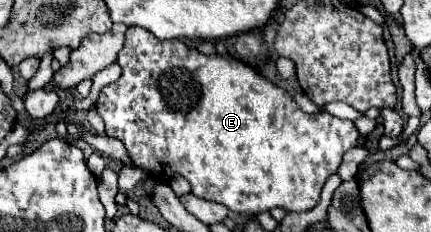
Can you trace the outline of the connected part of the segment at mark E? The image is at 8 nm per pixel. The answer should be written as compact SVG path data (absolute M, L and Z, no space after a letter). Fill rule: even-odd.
M132 26L126 30L126 42L118 54L118 64L122 68L122 76L114 84L108 84L106 88L102 88L98 102L96 102L96 110L106 122L106 134L112 138L118 138L126 146L130 158L134 160L134 166L138 166L154 176L166 174L168 180L172 180L174 176L184 176L192 184L194 196L204 198L204 200L212 200L212 202L220 202L238 214L260 214L260 212L268 212L272 208L284 208L288 212L312 210L320 202L320 190L322 190L324 182L328 180L328 176L336 174L344 152L354 148L360 138L360 132L356 130L354 122L350 122L350 120L340 120L328 112L304 114L298 108L298 104L294 102L294 98L284 88L272 84L268 78L258 74L248 64L244 64L232 56L220 56L220 54L206 56L206 54L198 52L196 48L188 48L182 40L158 40L156 36L148 34L148 30L138 28L138 26Z

